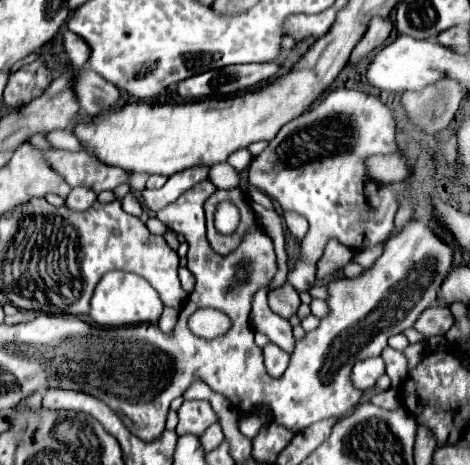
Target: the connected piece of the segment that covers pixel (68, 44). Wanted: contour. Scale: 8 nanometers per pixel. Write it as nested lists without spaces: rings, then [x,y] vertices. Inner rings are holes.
[[[70,30],[64,32],[62,40],[64,40],[64,52],[70,58],[70,62],[74,66],[84,66],[86,60],[88,60],[88,54],[90,54],[86,42],[80,36],[76,36],[74,32],[70,32]]]

